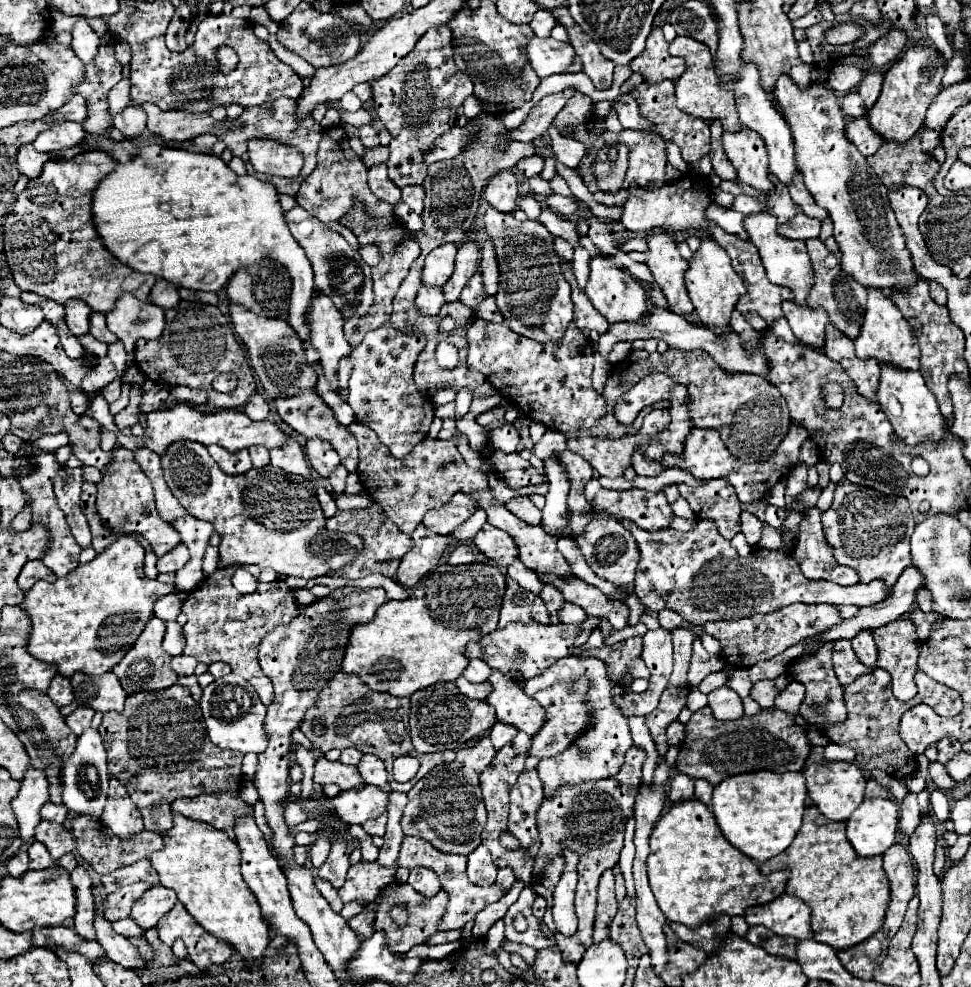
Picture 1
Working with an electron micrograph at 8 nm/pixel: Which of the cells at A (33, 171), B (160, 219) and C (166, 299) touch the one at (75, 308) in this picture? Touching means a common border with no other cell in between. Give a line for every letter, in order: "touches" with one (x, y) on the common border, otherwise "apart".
A: apart
B: apart
C: apart

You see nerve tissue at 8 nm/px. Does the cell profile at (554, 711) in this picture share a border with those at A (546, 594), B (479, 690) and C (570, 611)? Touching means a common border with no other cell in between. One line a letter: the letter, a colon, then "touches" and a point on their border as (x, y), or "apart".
A: apart
B: apart
C: apart

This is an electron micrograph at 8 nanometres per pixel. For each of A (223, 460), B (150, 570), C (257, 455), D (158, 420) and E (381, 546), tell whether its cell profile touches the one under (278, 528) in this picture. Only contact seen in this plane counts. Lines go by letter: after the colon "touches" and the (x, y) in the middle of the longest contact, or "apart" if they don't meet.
A: touches (220, 466)
B: apart
C: touches (261, 467)
D: touches (183, 441)
E: touches (345, 532)

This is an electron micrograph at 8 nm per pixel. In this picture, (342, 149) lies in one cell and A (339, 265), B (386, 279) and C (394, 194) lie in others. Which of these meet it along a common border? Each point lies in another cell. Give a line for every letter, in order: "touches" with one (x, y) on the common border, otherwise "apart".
A: touches (312, 214)
B: touches (365, 213)
C: touches (372, 191)

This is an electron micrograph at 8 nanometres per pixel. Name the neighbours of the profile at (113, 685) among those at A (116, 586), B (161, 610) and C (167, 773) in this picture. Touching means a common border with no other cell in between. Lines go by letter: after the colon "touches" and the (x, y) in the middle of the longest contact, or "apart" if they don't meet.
A: touches (89, 674)
B: apart
C: touches (118, 710)

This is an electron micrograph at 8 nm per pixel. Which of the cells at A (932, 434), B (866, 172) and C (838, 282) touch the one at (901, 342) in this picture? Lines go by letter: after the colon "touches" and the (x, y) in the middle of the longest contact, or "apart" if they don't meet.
A: touches (899, 367)
B: touches (878, 287)
C: touches (864, 314)

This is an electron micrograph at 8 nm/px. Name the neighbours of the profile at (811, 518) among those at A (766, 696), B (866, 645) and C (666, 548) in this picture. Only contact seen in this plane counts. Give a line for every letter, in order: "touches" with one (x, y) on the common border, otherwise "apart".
A: apart
B: apart
C: touches (819, 578)

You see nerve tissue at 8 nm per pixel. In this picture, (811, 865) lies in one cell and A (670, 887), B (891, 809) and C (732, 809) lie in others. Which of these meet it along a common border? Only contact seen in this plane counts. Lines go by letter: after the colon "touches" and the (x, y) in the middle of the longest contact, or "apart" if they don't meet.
A: touches (777, 870)
B: touches (854, 848)
C: touches (791, 842)

